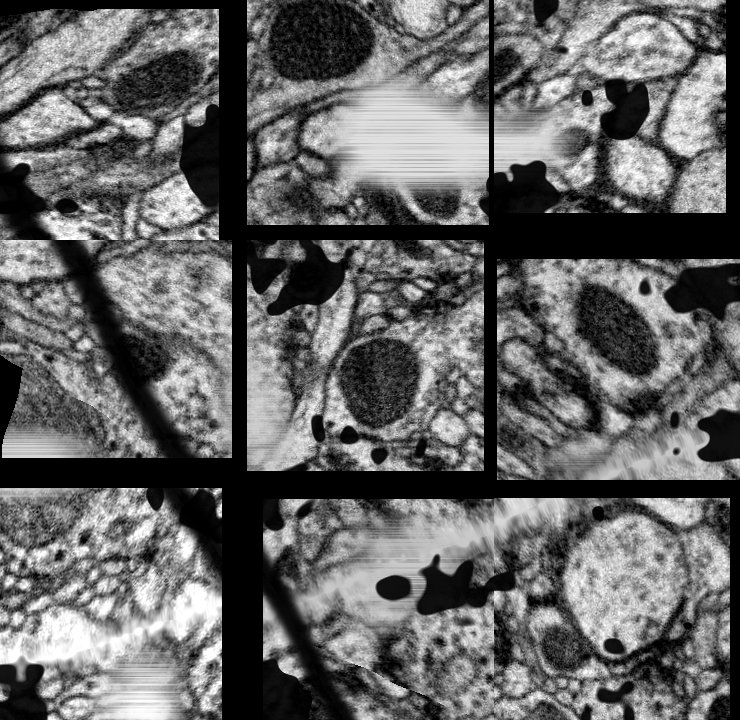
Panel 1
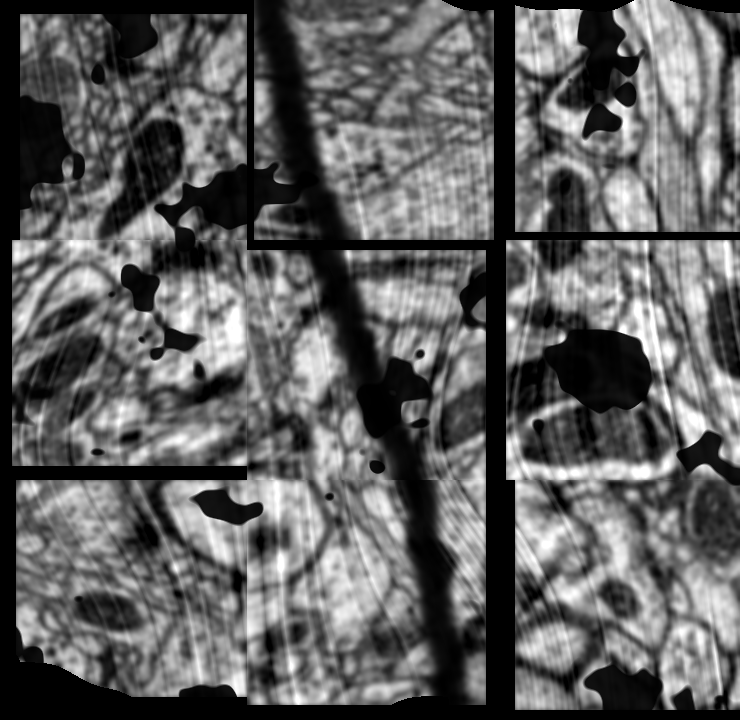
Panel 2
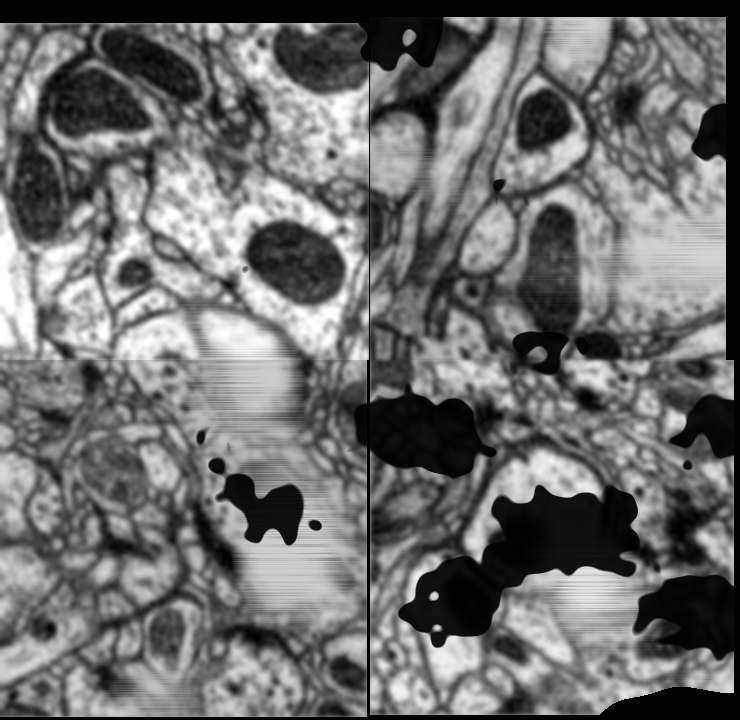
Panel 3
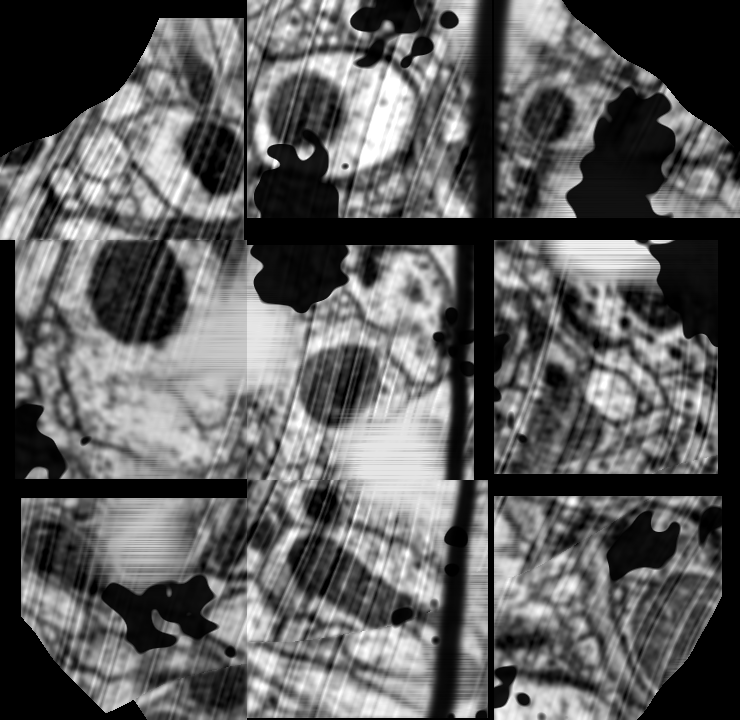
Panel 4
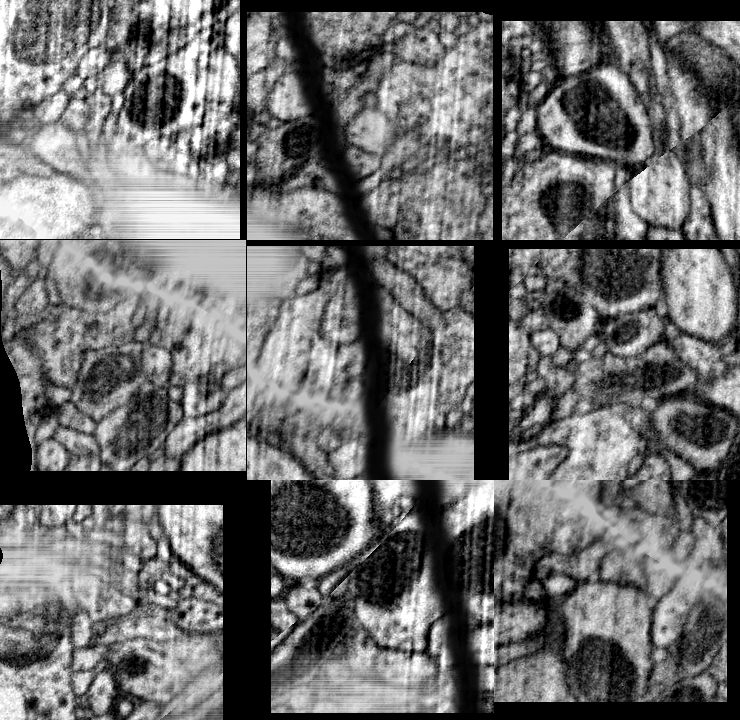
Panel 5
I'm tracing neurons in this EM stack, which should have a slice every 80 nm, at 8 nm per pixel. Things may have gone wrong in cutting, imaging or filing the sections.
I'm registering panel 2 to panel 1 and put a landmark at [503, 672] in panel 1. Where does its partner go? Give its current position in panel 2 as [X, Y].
[155, 395]

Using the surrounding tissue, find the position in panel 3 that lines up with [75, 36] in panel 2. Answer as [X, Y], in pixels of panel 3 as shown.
[341, 365]

